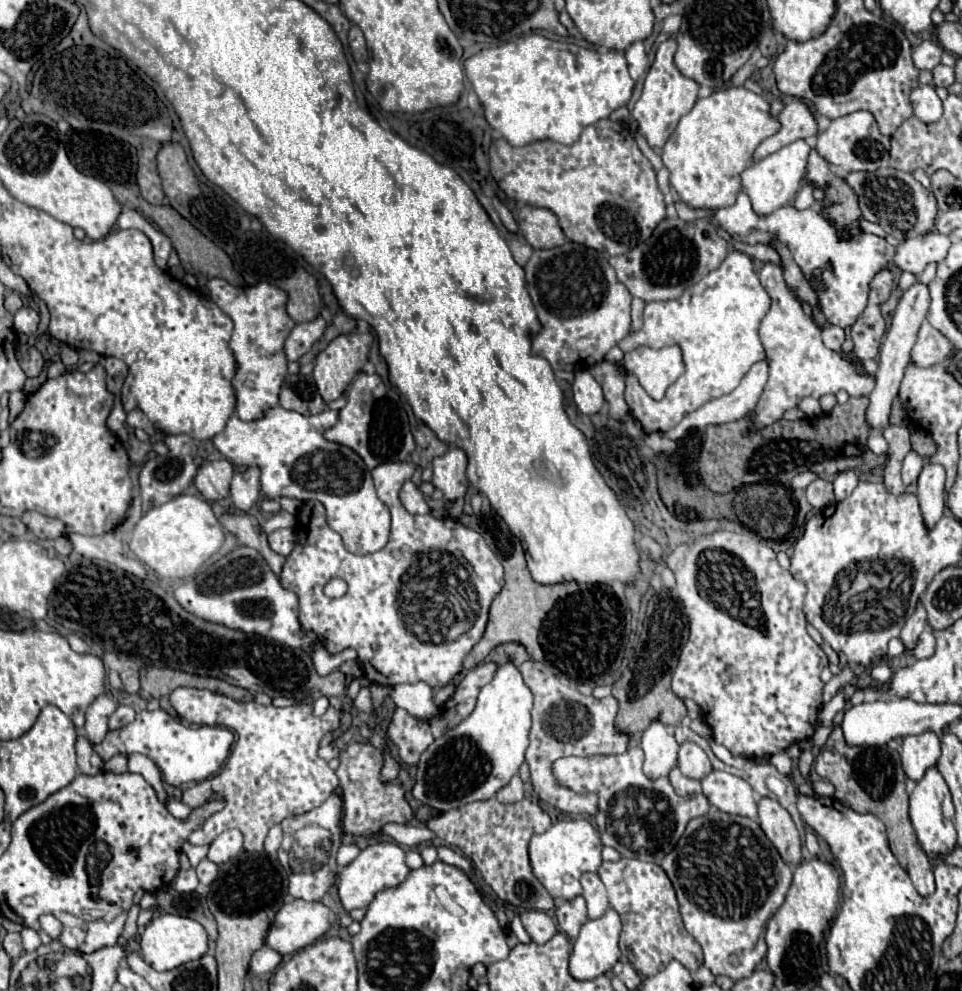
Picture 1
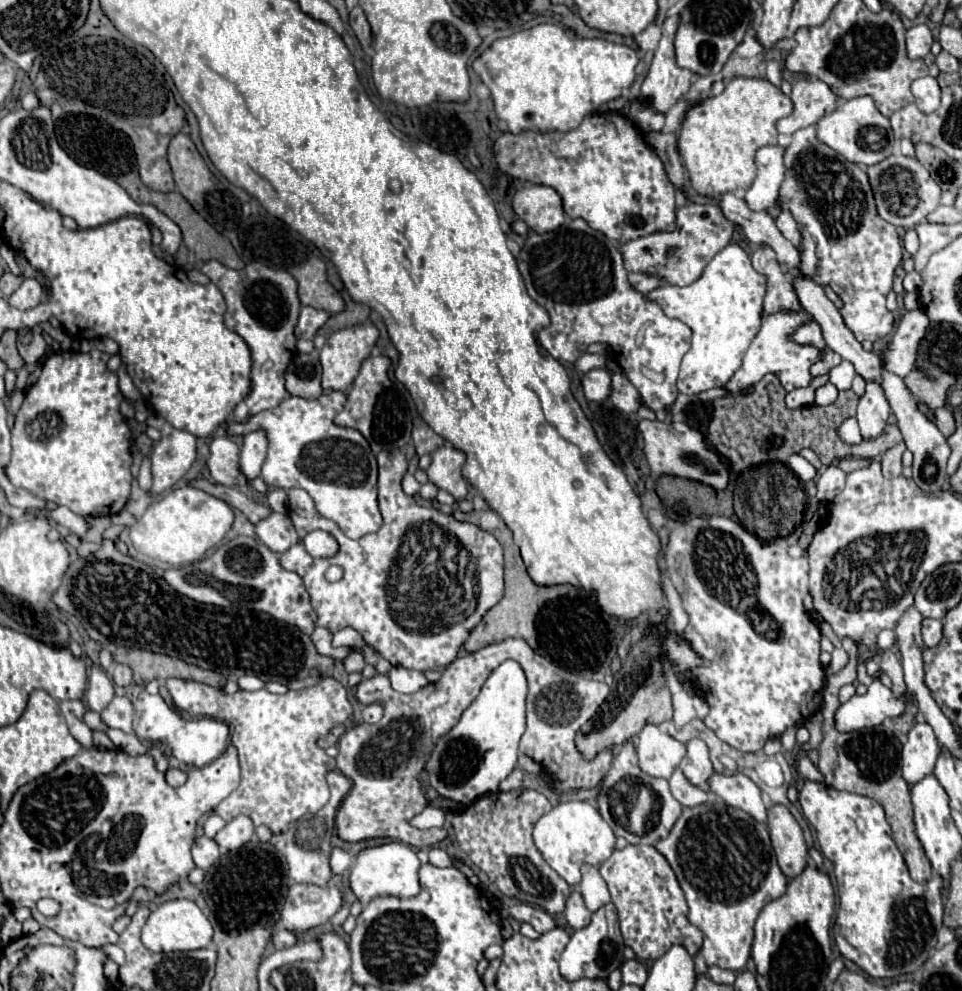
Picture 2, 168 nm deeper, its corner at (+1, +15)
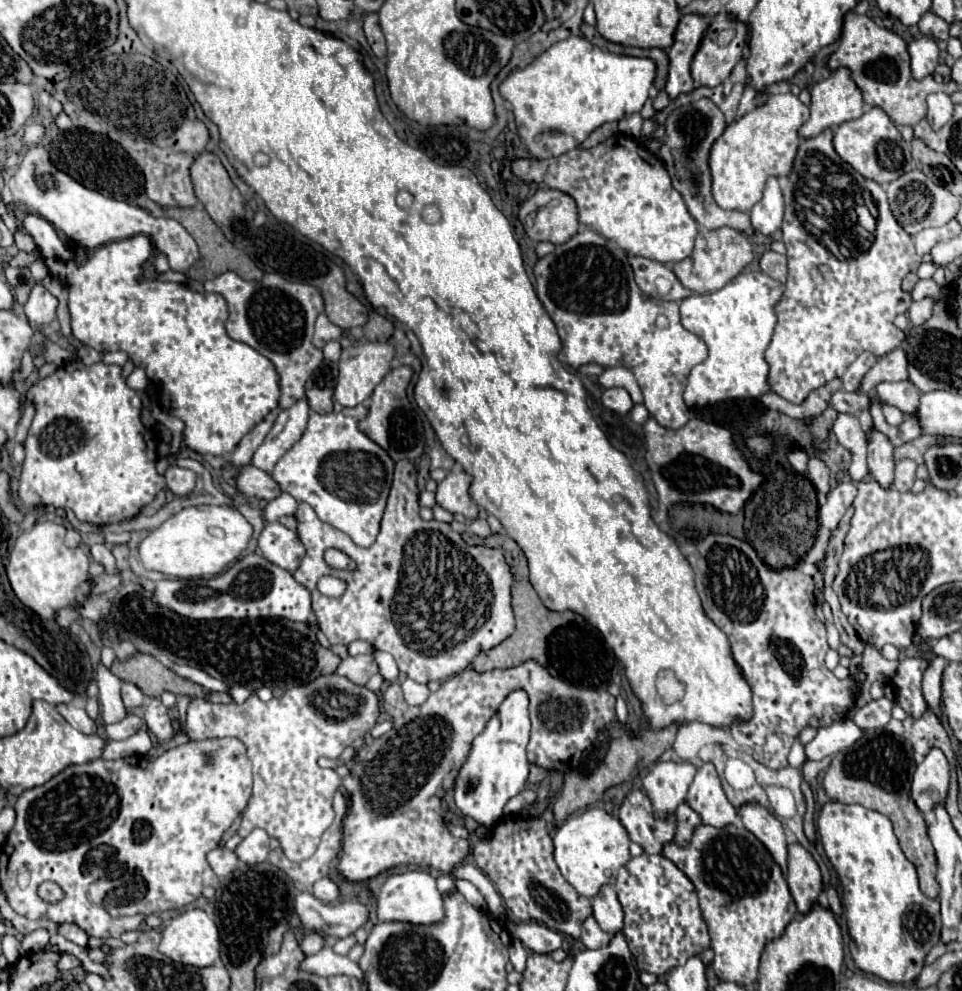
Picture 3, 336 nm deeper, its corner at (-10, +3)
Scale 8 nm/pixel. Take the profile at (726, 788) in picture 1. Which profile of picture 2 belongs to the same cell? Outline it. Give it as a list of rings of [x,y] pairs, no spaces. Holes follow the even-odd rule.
[[[715,773],[709,779],[709,785],[711,785],[711,791],[719,795],[729,807],[749,813],[755,821],[761,821],[761,823],[767,821],[767,809],[763,805],[761,791],[747,775],[743,773],[717,775]]]

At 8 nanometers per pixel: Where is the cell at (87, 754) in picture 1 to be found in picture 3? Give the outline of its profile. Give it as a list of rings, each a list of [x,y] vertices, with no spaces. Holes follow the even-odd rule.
[[[72,703],[70,705],[58,705],[56,709],[80,733],[84,733],[84,735],[94,735],[96,733],[96,721],[90,719],[84,709],[80,709],[80,707],[72,705]]]

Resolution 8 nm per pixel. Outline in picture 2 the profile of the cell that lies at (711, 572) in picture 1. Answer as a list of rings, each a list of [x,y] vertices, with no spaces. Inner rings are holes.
[[[719,515],[699,519],[699,521],[691,521],[691,523],[683,523],[683,525],[675,527],[669,535],[669,545],[665,549],[667,575],[673,581],[675,589],[679,591],[681,601],[683,601],[683,609],[689,615],[689,625],[685,627],[685,635],[693,643],[693,649],[699,655],[703,655],[705,659],[709,659],[709,667],[693,669],[693,681],[697,685],[697,691],[709,705],[709,715],[705,717],[705,725],[709,729],[713,729],[721,741],[725,741],[731,747],[735,747],[739,751],[745,751],[745,753],[759,753],[767,739],[779,737],[787,727],[797,725],[797,721],[799,723],[807,721],[811,715],[815,715],[821,709],[821,703],[823,703],[825,669],[819,663],[819,637],[821,637],[821,633],[819,633],[817,625],[811,621],[811,617],[805,613],[805,607],[803,607],[803,597],[807,595],[809,561],[807,561],[807,557],[799,557],[799,559],[789,557],[787,549],[789,549],[789,545],[787,545],[785,539],[775,539],[771,543],[765,543],[759,537],[751,535],[737,521],[733,521],[729,517],[719,517]]]

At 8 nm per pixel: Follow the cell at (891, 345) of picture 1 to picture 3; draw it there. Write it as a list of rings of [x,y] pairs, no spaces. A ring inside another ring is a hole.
[[[874,427],[868,433],[868,469],[872,477],[884,487],[890,487],[894,477],[892,451],[894,451],[892,441]]]

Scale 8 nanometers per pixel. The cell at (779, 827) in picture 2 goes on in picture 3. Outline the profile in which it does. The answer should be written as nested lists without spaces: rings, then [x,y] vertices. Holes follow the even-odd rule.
[[[796,841],[788,845],[786,881],[800,913],[806,913],[822,891],[822,877],[814,857]]]

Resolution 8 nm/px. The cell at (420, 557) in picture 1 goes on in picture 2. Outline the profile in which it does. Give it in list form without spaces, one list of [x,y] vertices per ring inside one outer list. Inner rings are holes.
[[[399,449],[381,451],[377,455],[377,463],[379,509],[383,517],[383,525],[379,527],[379,531],[353,541],[337,527],[335,521],[325,519],[317,513],[309,493],[305,493],[303,489],[289,489],[289,517],[297,535],[305,537],[315,529],[323,529],[339,541],[339,553],[333,559],[315,559],[305,551],[303,543],[297,543],[287,549],[279,557],[279,561],[285,569],[299,573],[299,577],[303,579],[311,597],[311,605],[317,613],[317,625],[329,629],[331,633],[337,633],[343,627],[357,629],[363,635],[365,643],[391,665],[401,665],[405,669],[421,673],[429,669],[443,669],[451,661],[455,661],[469,633],[503,597],[503,549],[491,533],[479,529],[477,525],[459,523],[453,519],[453,515],[439,513],[437,509],[419,507],[413,497],[405,495],[401,489],[401,479],[407,473],[407,457]],[[329,565],[339,565],[343,569],[343,577],[337,583],[329,583],[325,579],[325,571]]]

